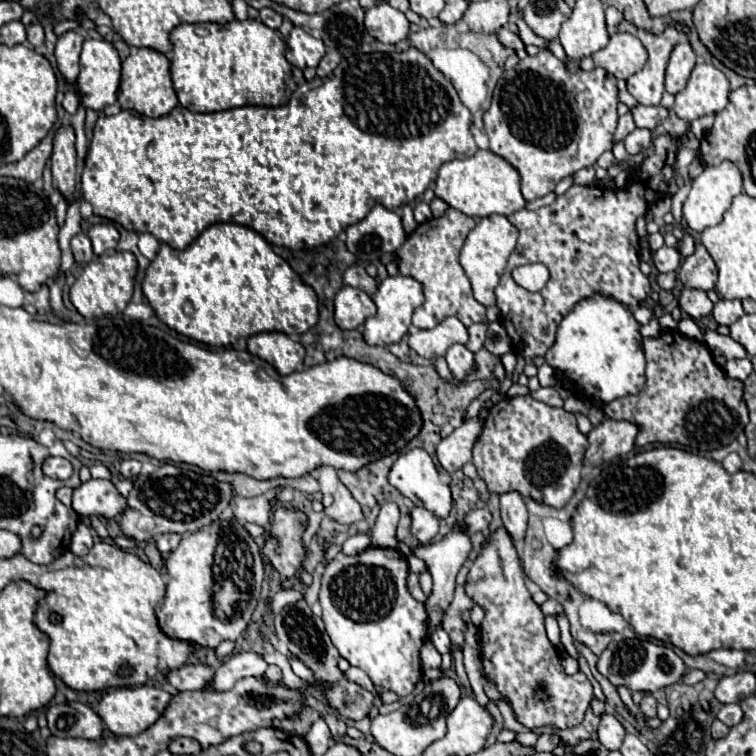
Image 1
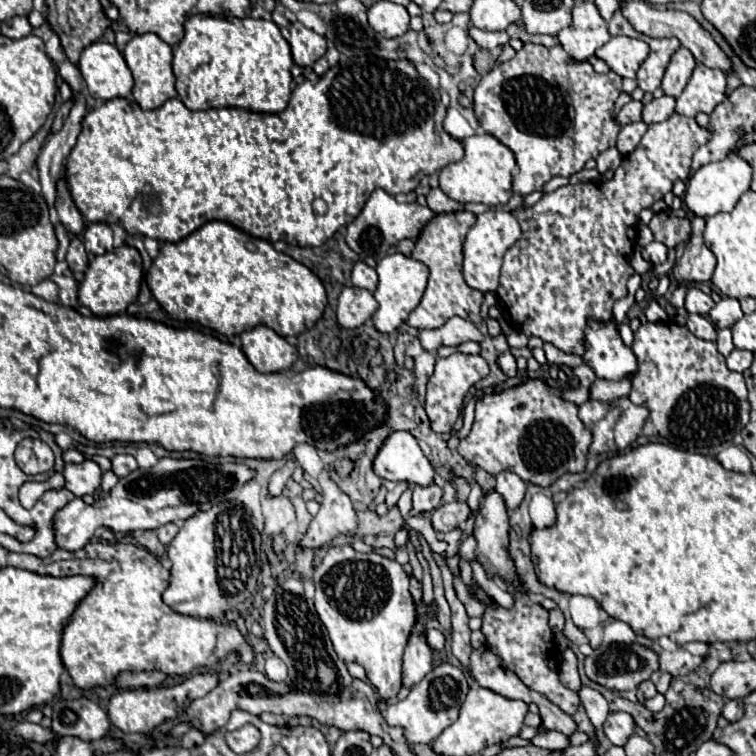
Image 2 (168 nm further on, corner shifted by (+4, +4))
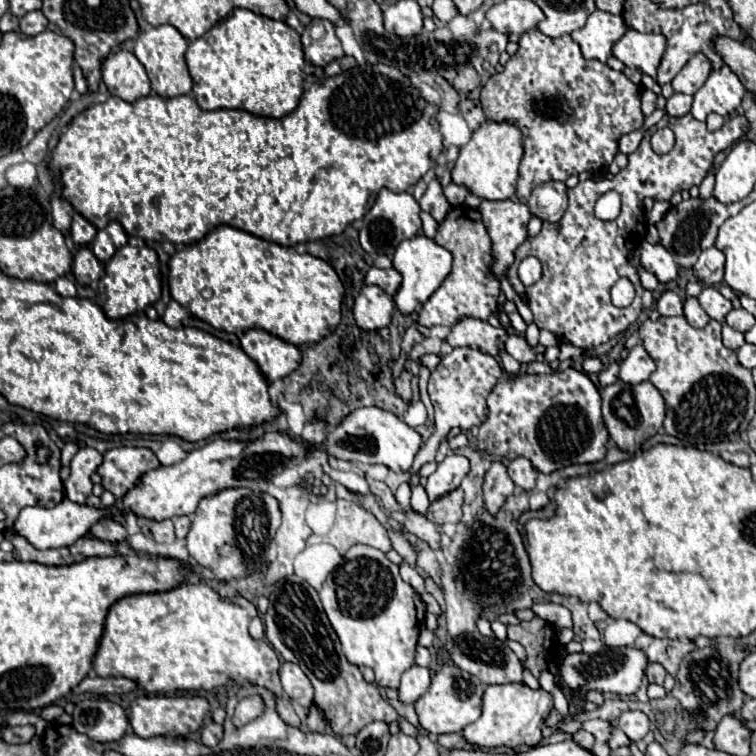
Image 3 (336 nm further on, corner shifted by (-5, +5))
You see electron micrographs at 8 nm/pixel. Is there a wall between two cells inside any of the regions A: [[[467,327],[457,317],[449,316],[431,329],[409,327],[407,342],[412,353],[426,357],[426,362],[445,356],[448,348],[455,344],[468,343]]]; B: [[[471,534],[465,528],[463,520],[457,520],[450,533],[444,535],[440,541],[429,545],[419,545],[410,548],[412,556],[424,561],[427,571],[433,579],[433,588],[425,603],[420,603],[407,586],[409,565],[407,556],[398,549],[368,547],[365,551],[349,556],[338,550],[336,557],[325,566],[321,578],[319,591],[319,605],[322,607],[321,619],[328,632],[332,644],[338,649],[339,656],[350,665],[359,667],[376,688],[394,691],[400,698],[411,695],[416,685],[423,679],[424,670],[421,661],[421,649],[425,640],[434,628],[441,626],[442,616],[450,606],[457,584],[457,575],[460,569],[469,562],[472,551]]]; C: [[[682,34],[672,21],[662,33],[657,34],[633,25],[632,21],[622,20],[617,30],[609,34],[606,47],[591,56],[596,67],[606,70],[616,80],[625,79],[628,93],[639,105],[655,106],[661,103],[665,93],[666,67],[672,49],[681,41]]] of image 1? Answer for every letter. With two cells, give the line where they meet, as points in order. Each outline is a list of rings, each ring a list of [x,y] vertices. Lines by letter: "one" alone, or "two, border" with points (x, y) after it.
A: one
B: two, border (425, 603), (427, 631), (429, 633)
C: two, border (617, 30), (620, 29), (633, 34), (641, 42), (647, 53), (643, 66), (625, 80)

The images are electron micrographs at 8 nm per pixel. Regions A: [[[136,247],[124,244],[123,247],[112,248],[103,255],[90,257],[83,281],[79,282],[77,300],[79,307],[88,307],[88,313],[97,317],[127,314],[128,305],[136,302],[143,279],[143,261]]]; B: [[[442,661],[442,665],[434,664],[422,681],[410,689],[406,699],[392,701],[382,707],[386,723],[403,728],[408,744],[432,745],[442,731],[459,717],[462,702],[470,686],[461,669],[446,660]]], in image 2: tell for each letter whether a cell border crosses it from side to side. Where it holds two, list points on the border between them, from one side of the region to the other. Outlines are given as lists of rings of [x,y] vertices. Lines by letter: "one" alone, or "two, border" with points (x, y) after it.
A: one
B: one

